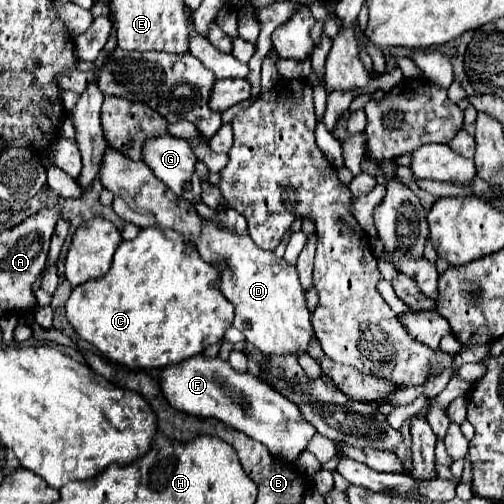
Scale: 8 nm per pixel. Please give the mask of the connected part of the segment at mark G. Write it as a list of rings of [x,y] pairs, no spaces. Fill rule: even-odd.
[[[160,135],[144,143],[142,161],[166,187],[170,187],[178,197],[184,193],[184,183],[190,181],[194,173],[196,157],[184,139],[172,135]]]

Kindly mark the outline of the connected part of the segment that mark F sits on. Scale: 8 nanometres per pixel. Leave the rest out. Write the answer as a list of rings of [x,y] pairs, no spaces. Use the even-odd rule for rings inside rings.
[[[194,355],[184,363],[162,369],[158,383],[160,391],[164,391],[164,399],[168,399],[172,407],[180,407],[180,411],[188,411],[190,415],[220,419],[224,425],[264,443],[278,461],[292,463],[300,451],[306,449],[312,435],[316,435],[314,427],[300,415],[300,409],[294,403],[266,385],[260,377],[234,371],[232,365],[220,357]]]

